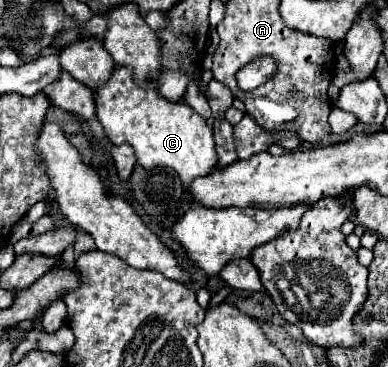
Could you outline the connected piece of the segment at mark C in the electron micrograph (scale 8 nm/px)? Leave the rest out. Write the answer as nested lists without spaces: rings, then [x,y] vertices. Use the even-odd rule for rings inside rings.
[[[116,66],[108,82],[94,90],[94,96],[96,116],[104,126],[106,136],[116,144],[130,144],[136,150],[140,166],[148,170],[156,166],[172,168],[180,174],[184,186],[188,186],[196,176],[210,174],[216,166],[218,156],[214,150],[212,128],[188,104],[166,100],[154,82],[140,86],[134,82],[132,70]]]

